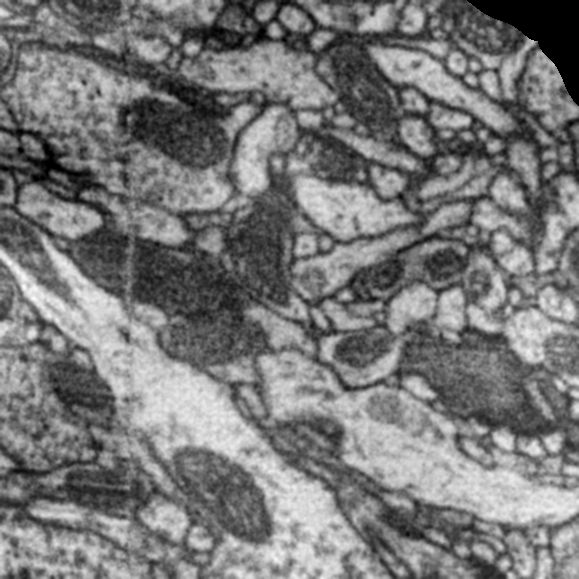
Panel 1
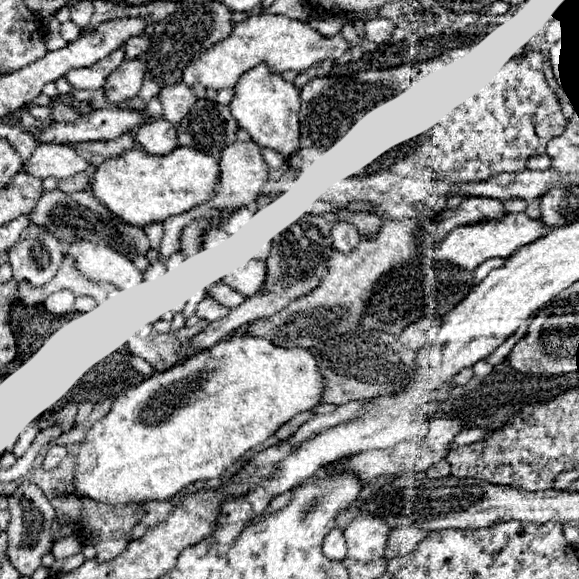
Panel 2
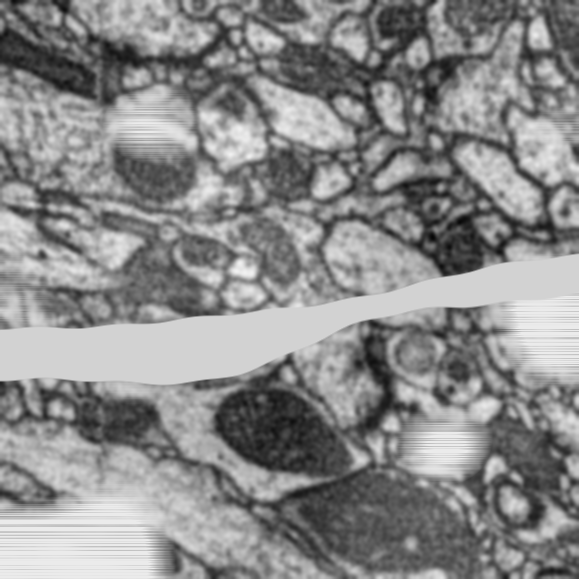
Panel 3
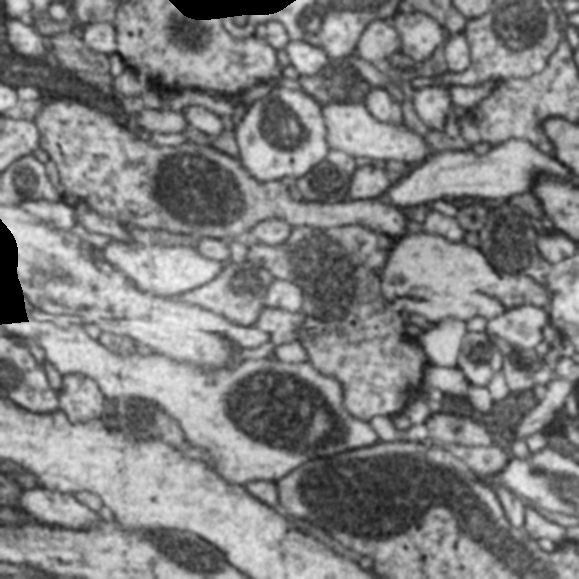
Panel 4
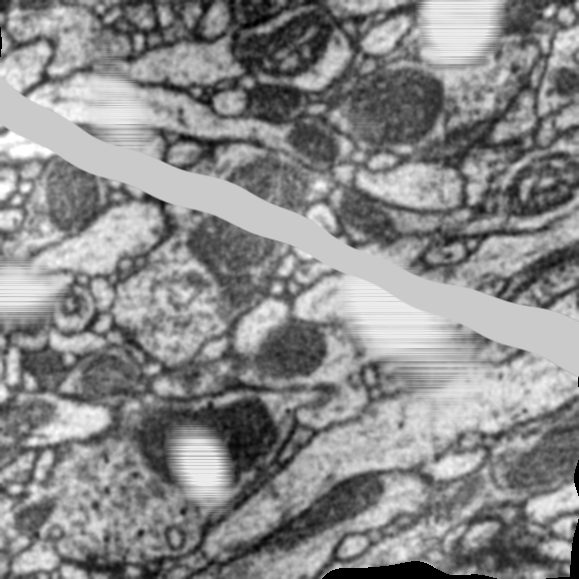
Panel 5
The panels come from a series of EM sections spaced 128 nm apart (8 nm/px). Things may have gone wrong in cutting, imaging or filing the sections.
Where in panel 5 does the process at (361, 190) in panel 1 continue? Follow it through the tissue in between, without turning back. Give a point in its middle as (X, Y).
(123, 231)

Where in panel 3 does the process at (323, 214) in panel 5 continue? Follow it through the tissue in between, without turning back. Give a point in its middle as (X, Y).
(246, 268)

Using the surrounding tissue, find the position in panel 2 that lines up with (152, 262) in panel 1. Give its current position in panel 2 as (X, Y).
(406, 279)

